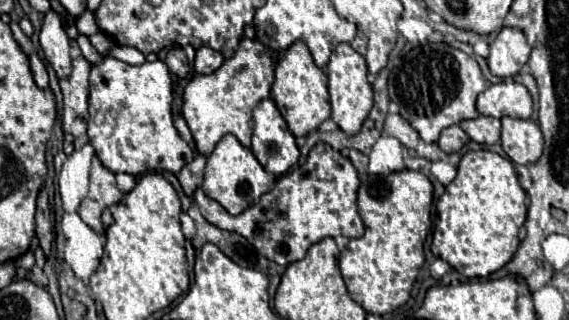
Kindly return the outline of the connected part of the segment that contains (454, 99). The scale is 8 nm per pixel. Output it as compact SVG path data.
M407 43L405 49L389 61L389 99L399 105L399 115L419 133L425 143L435 143L445 127L461 123L465 119L479 117L475 109L477 95L487 87L483 73L473 57L447 43Z

